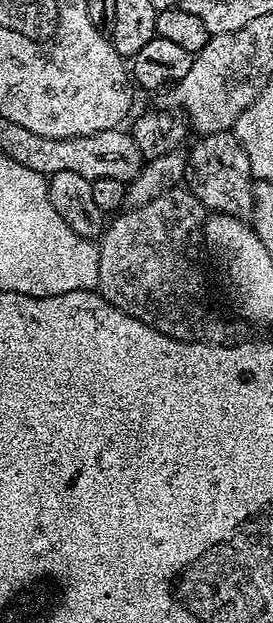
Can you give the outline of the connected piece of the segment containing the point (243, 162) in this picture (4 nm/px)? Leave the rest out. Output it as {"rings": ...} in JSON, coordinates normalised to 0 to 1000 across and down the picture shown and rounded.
{"rings":[[[850,210],[769,212],[685,244],[685,300],[729,318],[729,324],[769,342],[813,340],[835,347],[923,348],[927,291],[919,260],[905,241],[872,228]]]}

